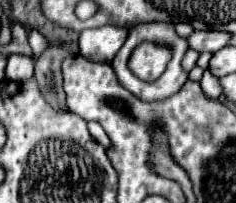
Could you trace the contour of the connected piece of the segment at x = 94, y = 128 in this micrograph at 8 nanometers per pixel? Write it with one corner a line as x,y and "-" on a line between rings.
89,121
89,125
87,125
87,129
89,129
89,135
97,141
97,143
101,143
101,145
105,145
105,147
109,147
109,137
105,135
105,131
103,131
103,127
97,123
97,121

